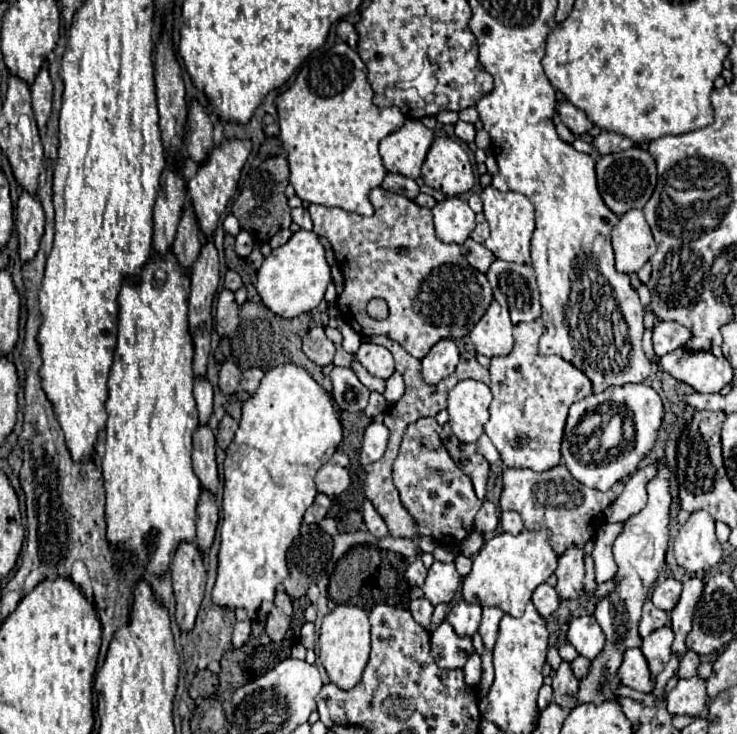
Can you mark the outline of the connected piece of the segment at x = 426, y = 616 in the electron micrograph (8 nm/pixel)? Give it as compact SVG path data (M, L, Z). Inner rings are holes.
M415 599L415 601L411 601L411 605L409 605L409 611L411 611L411 615L413 615L413 619L419 623L419 625L423 625L425 629L429 629L429 623L431 623L431 615L433 615L433 605L427 601L427 599Z

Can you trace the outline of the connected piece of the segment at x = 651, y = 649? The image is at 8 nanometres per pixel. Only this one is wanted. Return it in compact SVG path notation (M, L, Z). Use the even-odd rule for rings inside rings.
M669 625L651 631L643 639L641 651L647 657L653 677L657 677L663 671L663 667L667 665L667 661L671 657L671 645L673 645L673 629Z

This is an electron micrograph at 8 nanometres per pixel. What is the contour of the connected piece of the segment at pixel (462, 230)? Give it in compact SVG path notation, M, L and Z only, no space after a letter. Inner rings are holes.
M447 197L433 207L435 233L445 243L463 245L465 239L475 229L475 213L467 205L467 201L459 197Z

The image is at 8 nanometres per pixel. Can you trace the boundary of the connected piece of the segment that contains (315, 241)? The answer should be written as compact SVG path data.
M299 229L285 245L273 249L257 273L257 291L261 301L273 313L287 319L313 311L323 301L325 287L329 283L331 267L325 259L325 247L321 245L317 233L305 229Z

